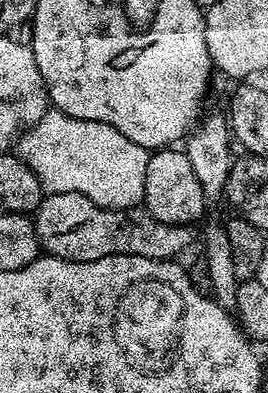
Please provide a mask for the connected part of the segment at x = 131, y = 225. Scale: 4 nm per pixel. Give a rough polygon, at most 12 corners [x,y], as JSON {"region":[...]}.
{"region":[[74,192],[37,207],[40,247],[71,262],[173,260],[193,240],[144,206]]}

